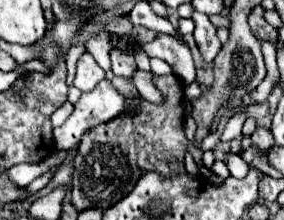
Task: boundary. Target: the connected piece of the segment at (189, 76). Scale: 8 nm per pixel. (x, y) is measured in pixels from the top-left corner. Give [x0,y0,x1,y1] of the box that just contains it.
[143,32,195,84]

